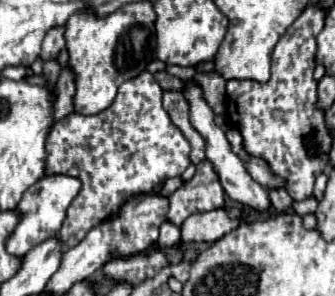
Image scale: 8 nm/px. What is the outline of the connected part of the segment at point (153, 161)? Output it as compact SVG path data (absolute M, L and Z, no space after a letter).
M142 71L138 77L128 79L120 85L116 101L98 115L78 115L70 113L62 121L54 123L46 139L46 175L74 175L82 181L82 191L70 203L70 211L64 219L64 225L58 233L58 239L66 247L76 247L86 233L104 221L104 217L118 213L118 207L134 195L146 195L156 189L162 181L170 177L180 177L190 165L190 143L182 131L170 121L162 107L162 87L154 81L148 71Z

